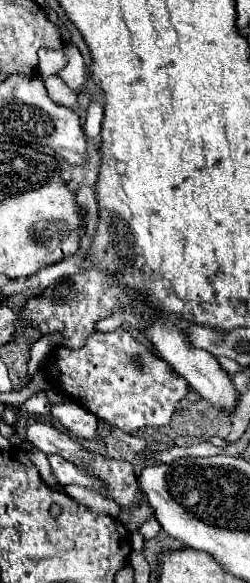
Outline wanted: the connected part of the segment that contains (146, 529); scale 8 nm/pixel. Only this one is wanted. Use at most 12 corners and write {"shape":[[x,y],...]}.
{"shape":[[155,517],[141,523],[139,533],[145,541],[157,537],[161,527]]}

